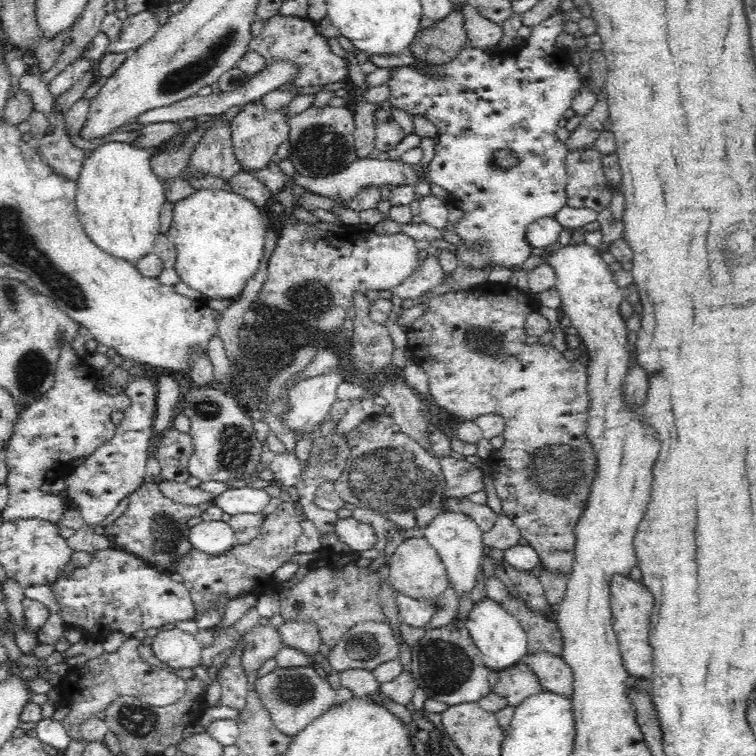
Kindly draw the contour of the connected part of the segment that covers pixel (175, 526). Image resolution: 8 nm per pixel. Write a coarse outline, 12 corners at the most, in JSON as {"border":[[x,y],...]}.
{"border":[[143,483],[104,535],[162,573],[192,550],[186,506]]}

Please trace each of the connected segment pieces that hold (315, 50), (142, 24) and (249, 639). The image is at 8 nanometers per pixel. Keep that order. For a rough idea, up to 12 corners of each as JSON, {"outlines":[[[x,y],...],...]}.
{"outlines":[[[271,18],[252,37],[269,65],[294,61],[296,86],[348,80],[309,18]],[[154,7],[123,21],[106,52],[136,50],[161,26]],[[270,624],[246,631],[242,669],[258,672],[284,646]]]}

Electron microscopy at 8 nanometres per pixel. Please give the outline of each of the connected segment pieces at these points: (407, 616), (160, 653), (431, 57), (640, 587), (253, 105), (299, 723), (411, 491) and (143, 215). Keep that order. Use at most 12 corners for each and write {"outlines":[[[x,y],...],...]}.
{"outlines":[[[398,592],[403,623],[426,628],[438,610],[438,600],[419,601]],[[161,630],[150,646],[172,668],[199,665],[215,680],[218,668],[201,664],[192,634]],[[465,4],[421,28],[407,51],[416,62],[446,63],[469,45]],[[629,575],[610,582],[612,626],[630,678],[653,673],[654,597]],[[246,103],[230,121],[246,172],[268,166],[289,140],[284,108]],[[314,667],[255,681],[275,728],[292,737],[335,704]],[[392,416],[346,438],[344,503],[410,535],[446,511],[439,457]],[[106,142],[76,180],[77,217],[131,263],[160,234],[157,147]]]}

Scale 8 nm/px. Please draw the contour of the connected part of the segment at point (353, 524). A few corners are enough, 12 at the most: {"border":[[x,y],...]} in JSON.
{"border":[[338,517],[332,529],[352,551],[372,550],[375,530],[355,518]]}

